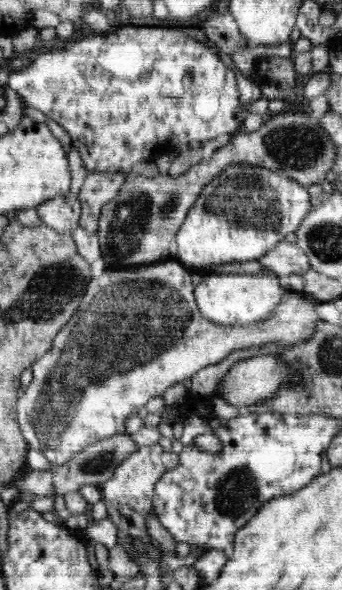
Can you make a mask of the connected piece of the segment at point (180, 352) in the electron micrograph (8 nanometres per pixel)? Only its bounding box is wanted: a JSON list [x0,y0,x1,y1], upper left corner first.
[17,259,324,466]

